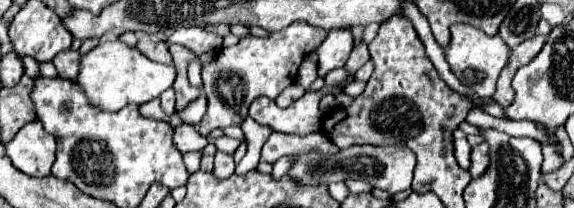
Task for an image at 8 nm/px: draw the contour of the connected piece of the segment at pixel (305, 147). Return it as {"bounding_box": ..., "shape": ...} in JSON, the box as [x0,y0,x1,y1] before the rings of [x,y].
{"bounding_box":[261,131,339,165],"shape":[[[319,131],[306,136],[273,133],[269,135],[269,139],[261,149],[261,161],[267,161],[273,165],[283,155],[299,155],[305,151],[313,151],[313,147],[317,147],[325,155],[333,155],[339,151],[337,145],[329,143],[329,138],[327,139]]]}

